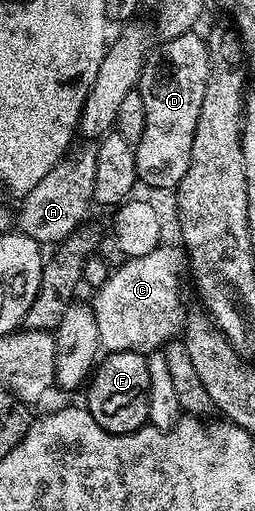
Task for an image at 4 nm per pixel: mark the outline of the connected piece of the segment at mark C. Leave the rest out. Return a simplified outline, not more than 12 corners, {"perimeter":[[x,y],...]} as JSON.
{"perimeter":[[185,254],[127,258],[89,305],[104,351],[182,331]]}

